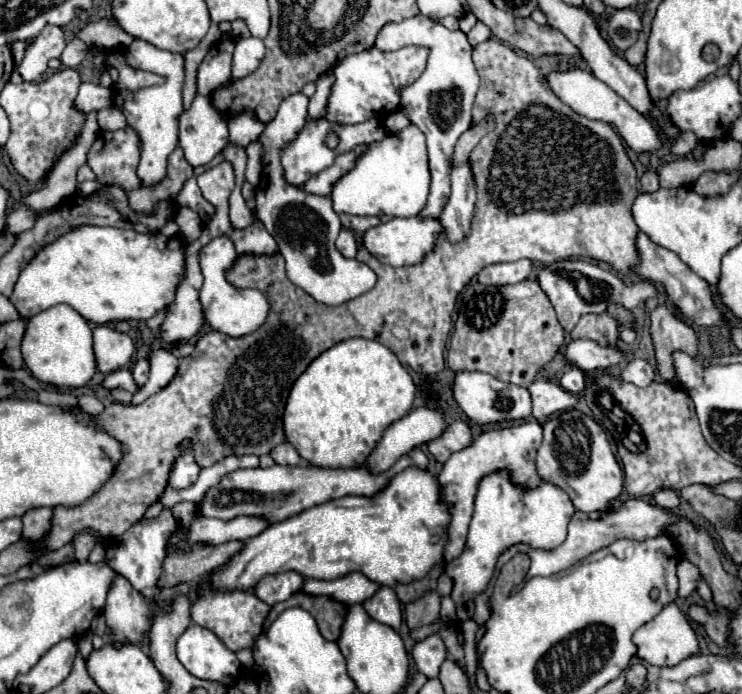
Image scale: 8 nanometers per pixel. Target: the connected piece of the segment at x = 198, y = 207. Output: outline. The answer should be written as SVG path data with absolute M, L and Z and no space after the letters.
M194 176L192 180L188 180L188 184L184 184L180 196L176 198L176 204L178 204L178 206L188 206L188 208L192 208L192 210L202 218L204 224L214 216L214 206L212 206L212 204L202 196L202 192L198 190L196 176Z

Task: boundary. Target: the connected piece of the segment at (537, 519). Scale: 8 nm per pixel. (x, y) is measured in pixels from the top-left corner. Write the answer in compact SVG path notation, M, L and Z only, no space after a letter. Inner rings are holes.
M506 472L484 476L476 494L476 508L468 530L464 552L446 564L446 574L454 580L450 598L456 604L456 624L470 620L474 614L474 600L480 596L494 574L498 556L514 544L528 544L536 550L554 550L564 542L568 520L574 508L568 494L554 484L540 484L536 490L516 488L510 484Z

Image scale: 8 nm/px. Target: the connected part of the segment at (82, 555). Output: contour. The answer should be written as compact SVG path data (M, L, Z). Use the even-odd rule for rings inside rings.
M82 532L82 534L76 534L74 540L72 540L72 548L74 548L74 556L76 560L88 560L88 552L92 550L92 546L96 544L96 536L90 534L90 532Z

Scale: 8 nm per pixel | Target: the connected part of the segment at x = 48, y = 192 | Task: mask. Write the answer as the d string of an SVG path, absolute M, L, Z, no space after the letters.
M98 112L86 114L82 132L76 138L76 142L72 144L72 148L68 148L60 156L60 160L56 160L56 164L52 166L48 180L42 184L42 188L38 192L28 194L28 198L24 202L30 208L34 208L38 212L42 212L44 208L58 208L70 196L74 196L74 192L76 192L76 170L82 164L86 164L88 150L100 134L100 126L96 122L96 116L98 116Z

